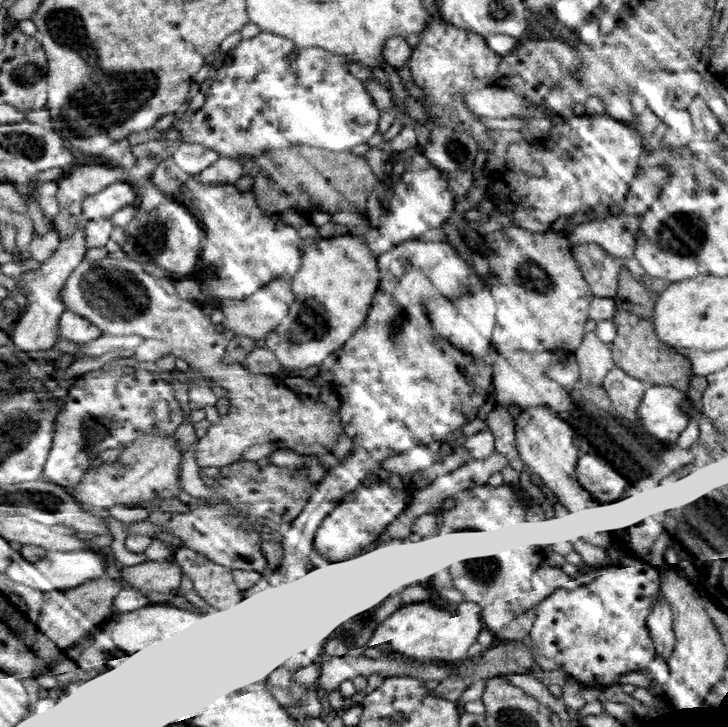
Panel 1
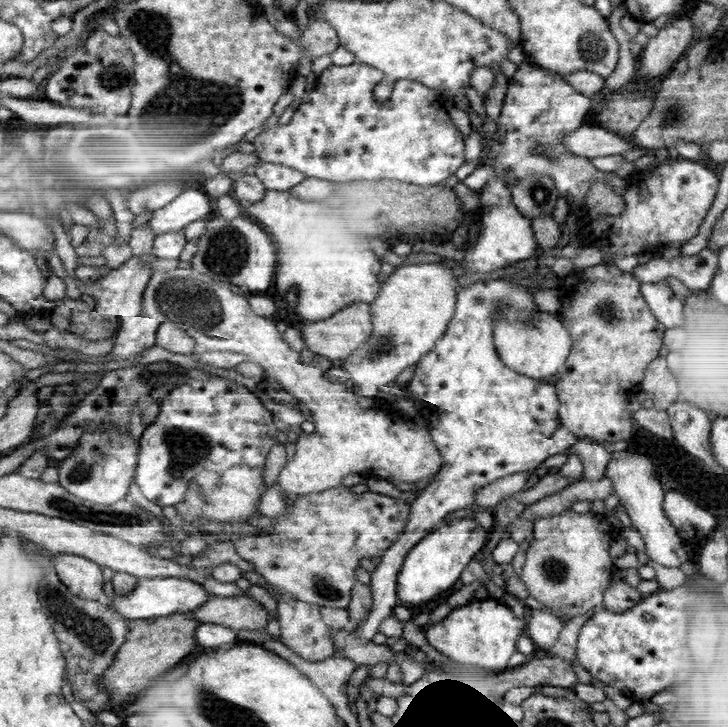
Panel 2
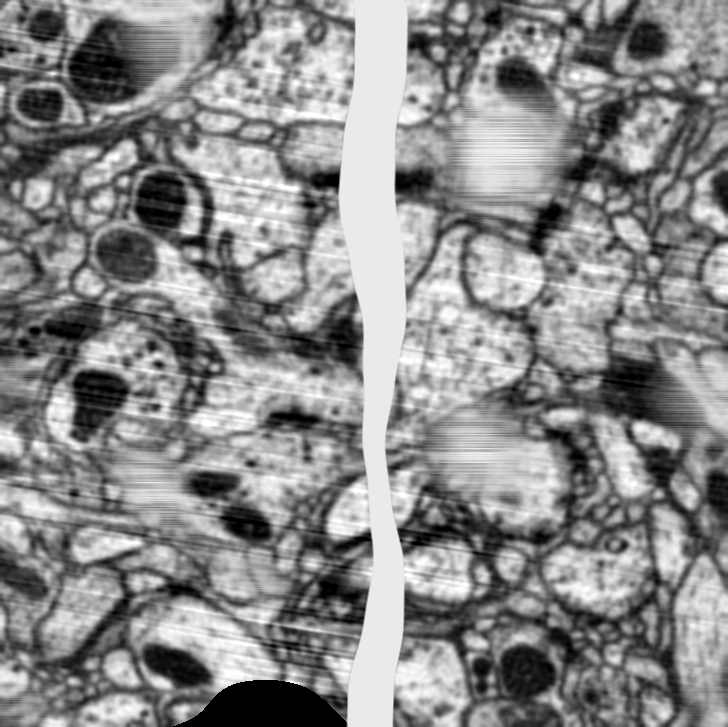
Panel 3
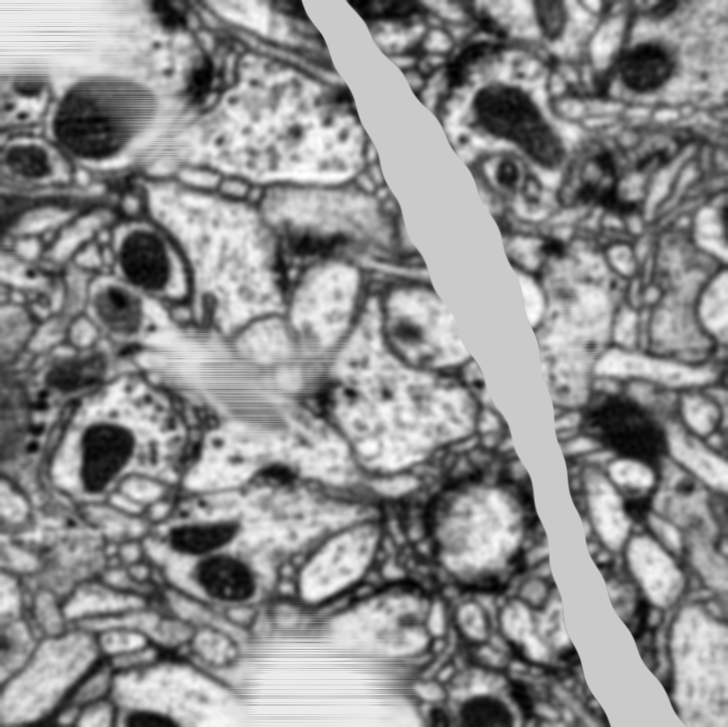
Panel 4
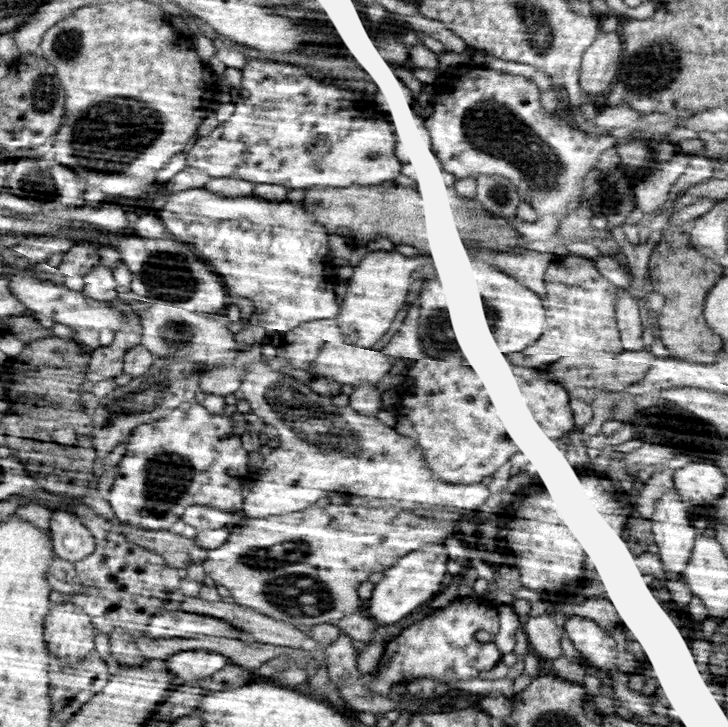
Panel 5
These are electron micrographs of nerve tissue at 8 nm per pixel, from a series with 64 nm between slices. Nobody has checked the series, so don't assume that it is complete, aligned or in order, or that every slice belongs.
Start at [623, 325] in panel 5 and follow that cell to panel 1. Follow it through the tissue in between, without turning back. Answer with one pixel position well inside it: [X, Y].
[595, 358]

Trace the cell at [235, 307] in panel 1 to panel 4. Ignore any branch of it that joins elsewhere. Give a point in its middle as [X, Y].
[264, 344]

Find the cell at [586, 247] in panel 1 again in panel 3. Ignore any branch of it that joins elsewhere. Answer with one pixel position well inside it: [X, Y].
[629, 229]

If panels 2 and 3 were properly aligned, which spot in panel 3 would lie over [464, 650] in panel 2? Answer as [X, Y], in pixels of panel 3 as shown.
[428, 585]

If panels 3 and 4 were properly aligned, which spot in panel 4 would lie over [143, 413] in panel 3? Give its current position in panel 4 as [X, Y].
[145, 468]

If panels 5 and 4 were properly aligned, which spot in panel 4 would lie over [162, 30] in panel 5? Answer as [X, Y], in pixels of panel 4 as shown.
[153, 11]

